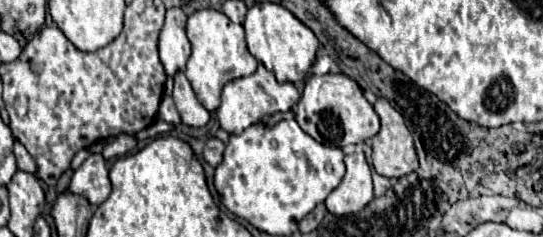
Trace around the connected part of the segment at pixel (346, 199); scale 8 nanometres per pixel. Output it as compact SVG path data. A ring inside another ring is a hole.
M353 152L345 156L345 176L339 182L339 186L327 196L325 204L327 210L335 216L347 216L355 214L369 200L373 200L373 182L371 182L371 170L365 160L363 152Z

